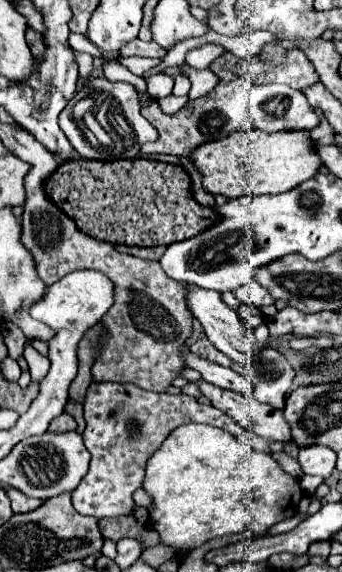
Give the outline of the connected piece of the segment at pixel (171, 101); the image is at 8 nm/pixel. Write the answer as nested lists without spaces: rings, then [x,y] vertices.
[[[171,95],[171,97],[165,97],[165,99],[159,99],[159,105],[161,105],[161,109],[167,115],[171,115],[175,111],[181,111],[181,107],[185,107],[187,101],[189,101],[189,97],[175,97],[175,95]]]

